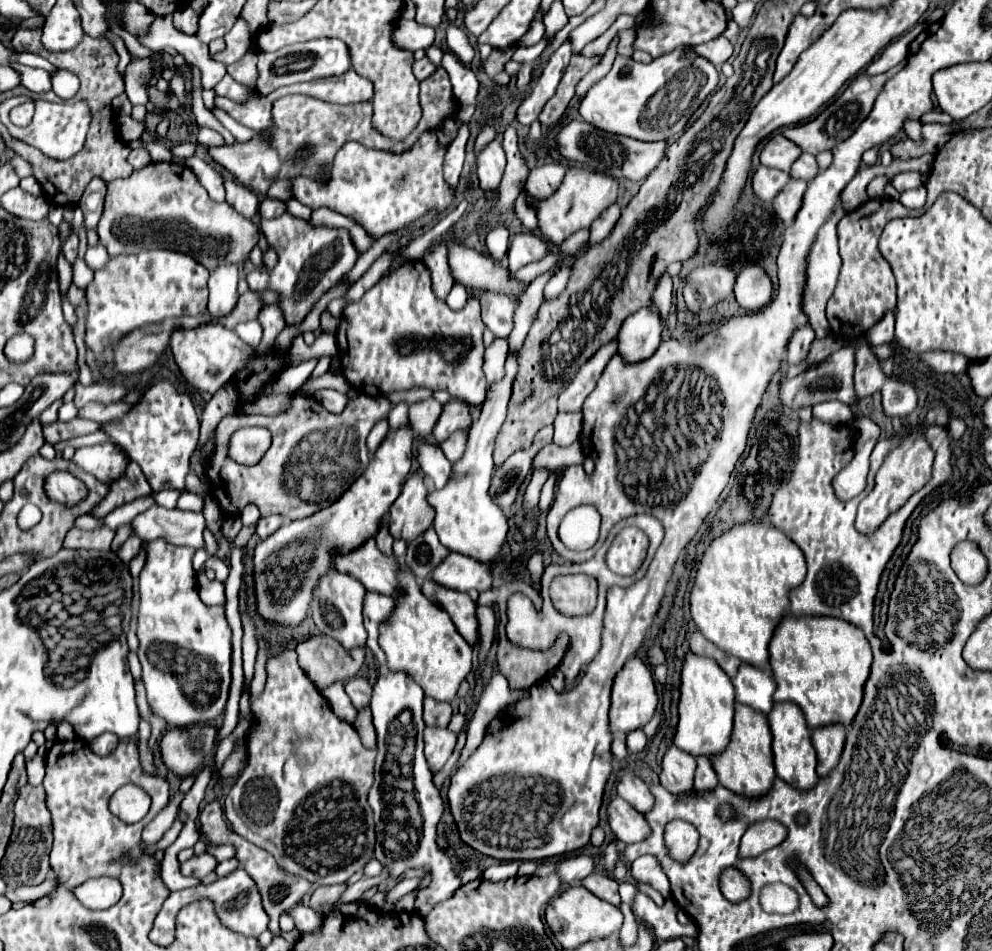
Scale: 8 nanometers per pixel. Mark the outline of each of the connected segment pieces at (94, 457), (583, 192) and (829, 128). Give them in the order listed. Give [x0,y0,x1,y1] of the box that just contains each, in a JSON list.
[[72,443,130,483],[526,167,618,245],[784,61,906,155]]

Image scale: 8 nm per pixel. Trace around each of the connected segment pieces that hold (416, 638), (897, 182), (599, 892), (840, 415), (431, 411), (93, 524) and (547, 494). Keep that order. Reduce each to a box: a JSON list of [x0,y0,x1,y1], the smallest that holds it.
[[380,565,472,701],[892,171,922,193],[582,873,622,905],[812,401,848,425],[408,399,440,437],[74,515,102,529],[538,471,558,511]]

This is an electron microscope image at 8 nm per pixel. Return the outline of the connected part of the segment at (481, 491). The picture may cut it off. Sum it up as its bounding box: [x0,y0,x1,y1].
[428,353,518,563]

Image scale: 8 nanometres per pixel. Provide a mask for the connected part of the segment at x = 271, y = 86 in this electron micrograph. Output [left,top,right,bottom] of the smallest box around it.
[258,39,352,95]

